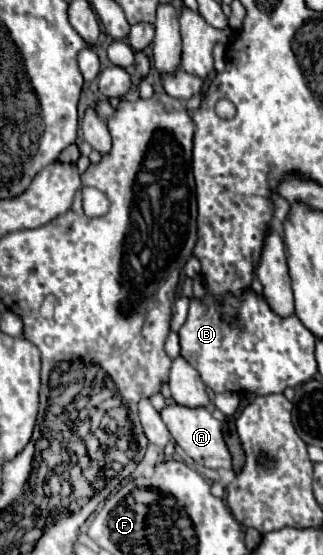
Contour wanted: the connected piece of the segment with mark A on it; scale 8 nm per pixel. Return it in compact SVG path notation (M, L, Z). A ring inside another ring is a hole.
M170 404L162 410L162 420L168 426L176 444L198 464L206 468L226 468L226 470L232 468L232 462L230 462L232 456L222 438L222 426L206 408L186 408L186 406Z

